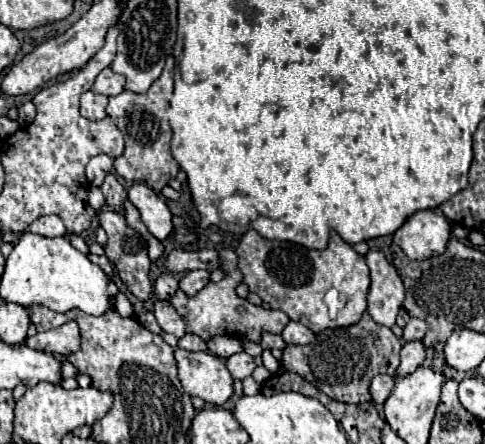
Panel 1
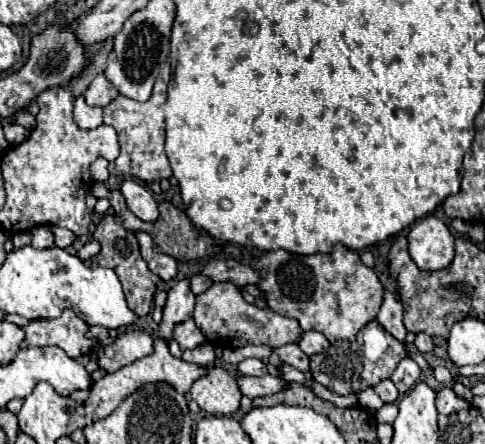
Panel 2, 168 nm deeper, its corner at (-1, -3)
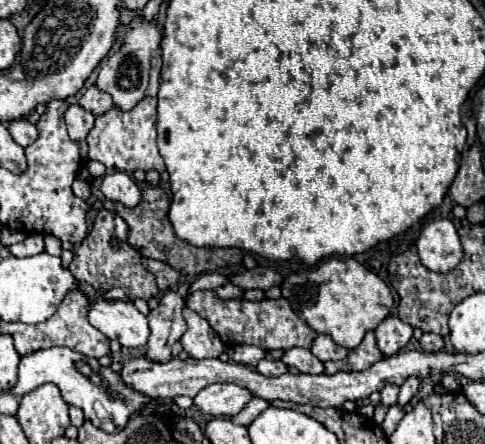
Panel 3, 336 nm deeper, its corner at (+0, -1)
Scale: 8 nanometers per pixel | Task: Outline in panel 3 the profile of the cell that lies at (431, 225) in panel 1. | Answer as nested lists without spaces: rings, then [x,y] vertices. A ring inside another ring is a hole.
[[[450,220],[430,222],[422,230],[416,246],[422,264],[432,272],[450,272],[464,256],[460,236]]]

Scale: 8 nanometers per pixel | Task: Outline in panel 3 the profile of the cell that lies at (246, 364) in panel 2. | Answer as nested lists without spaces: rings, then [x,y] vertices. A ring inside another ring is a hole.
[[[260,360],[256,370],[264,376],[282,376],[288,372],[288,366],[282,362],[282,360]]]

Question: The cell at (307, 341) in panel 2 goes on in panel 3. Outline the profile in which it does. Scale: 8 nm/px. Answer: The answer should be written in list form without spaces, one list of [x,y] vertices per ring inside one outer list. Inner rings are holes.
[[[320,334],[316,338],[316,346],[312,346],[312,354],[316,358],[320,358],[322,362],[328,362],[328,360],[344,360],[348,356],[348,350],[334,344],[334,340],[330,336]]]

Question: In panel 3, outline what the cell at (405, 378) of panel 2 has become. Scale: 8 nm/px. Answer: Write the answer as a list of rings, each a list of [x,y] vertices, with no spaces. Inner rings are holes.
[[[408,378],[408,380],[400,386],[400,398],[398,398],[398,406],[400,406],[400,408],[406,406],[406,404],[416,396],[418,384],[420,384],[418,378]]]

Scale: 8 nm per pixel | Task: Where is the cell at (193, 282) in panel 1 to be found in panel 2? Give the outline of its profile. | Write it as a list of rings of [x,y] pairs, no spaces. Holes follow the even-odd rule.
[[[185,278],[185,280],[179,280],[177,284],[173,284],[173,288],[169,290],[169,296],[167,296],[163,320],[159,324],[159,336],[165,340],[171,340],[173,326],[177,322],[191,318],[193,306],[195,306],[195,294],[191,292],[191,282]]]

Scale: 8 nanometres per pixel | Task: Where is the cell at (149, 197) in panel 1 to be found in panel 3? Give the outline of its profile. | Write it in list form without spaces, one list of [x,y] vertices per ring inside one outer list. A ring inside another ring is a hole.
[[[126,172],[106,174],[102,180],[102,194],[112,202],[122,202],[128,208],[134,208],[140,202],[140,188]]]

